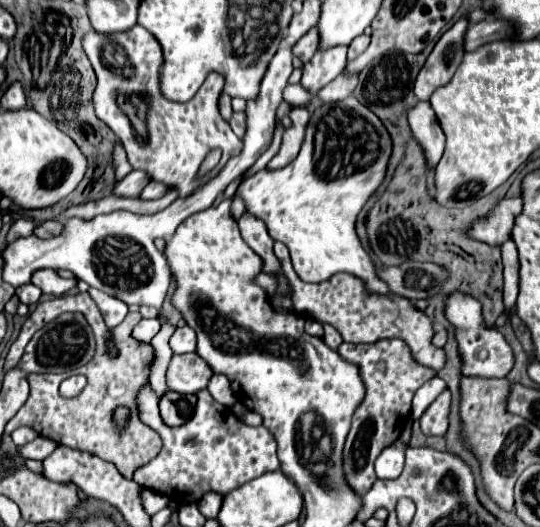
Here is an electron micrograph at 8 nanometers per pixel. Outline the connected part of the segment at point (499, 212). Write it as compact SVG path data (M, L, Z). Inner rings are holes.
M503 198L493 208L493 212L489 214L487 220L479 220L473 224L471 238L479 238L481 242L501 246L509 238L509 234L513 230L513 222L521 210L523 210L521 198Z

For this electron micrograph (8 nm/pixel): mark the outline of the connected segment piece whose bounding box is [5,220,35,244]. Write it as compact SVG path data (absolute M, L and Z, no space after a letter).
M15 220L13 224L11 224L11 228L9 228L9 232L7 232L7 244L11 244L11 242L15 242L17 238L19 238L19 234L25 234L25 236L29 236L31 232L33 232L33 228L35 228L35 222L31 222L31 220Z

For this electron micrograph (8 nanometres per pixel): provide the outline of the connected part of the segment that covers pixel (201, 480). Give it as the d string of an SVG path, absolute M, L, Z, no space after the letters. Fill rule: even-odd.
M149 384L139 394L139 418L161 436L163 448L155 460L135 472L133 480L143 488L167 496L179 506L197 502L209 490L227 494L233 488L261 476L263 472L279 468L275 440L265 426L247 426L233 414L231 408L219 406L219 402L215 402L207 390L201 390L197 398L199 402L195 408L195 418L181 428L171 428L161 420L157 398Z

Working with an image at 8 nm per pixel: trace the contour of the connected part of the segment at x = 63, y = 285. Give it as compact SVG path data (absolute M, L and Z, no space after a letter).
M37 270L31 278L31 282L35 286L39 286L43 290L43 294L49 294L49 296L63 296L67 294L71 288L77 286L77 280L71 278L71 280L65 280L61 278L55 270Z

